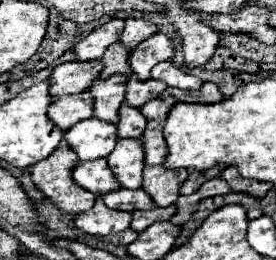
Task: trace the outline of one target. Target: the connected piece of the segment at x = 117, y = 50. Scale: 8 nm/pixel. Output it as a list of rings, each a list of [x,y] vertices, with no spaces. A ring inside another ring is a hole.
[[[113,43],[105,55],[103,55],[103,65],[105,69],[101,71],[101,77],[109,77],[109,75],[115,75],[115,73],[127,73],[131,75],[133,69],[129,67],[129,55],[131,51],[123,47],[123,43]]]

